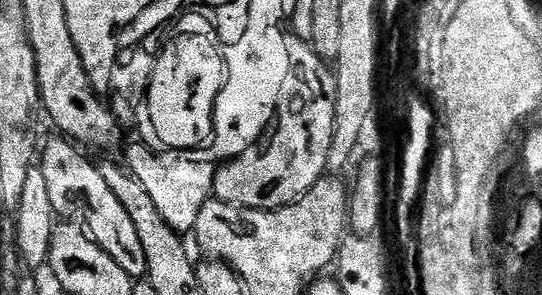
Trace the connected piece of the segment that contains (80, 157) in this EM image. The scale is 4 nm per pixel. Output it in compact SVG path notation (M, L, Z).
M56 136L46 145L44 142L39 153L39 167L43 171L43 179L47 179L47 192L51 195L54 214L61 219L73 219L78 213L80 224L96 245L103 247L103 251L107 251L107 255L111 255L111 259L115 259L129 277L144 278L149 271L147 255L143 255L143 242L135 231L135 223L131 223L131 215L127 215L123 203L115 199L111 187L107 187L107 179L103 179L100 168L92 165L72 140Z

